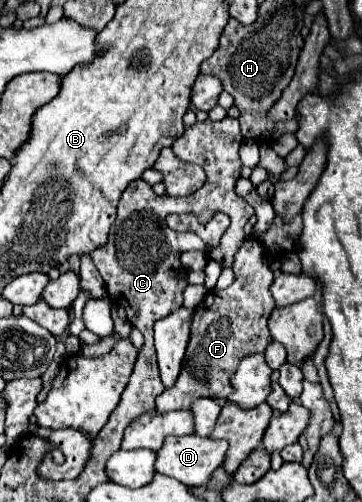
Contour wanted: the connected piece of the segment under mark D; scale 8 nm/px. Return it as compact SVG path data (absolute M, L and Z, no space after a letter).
M197 435L167 437L163 447L157 451L155 467L157 467L157 473L175 477L185 485L205 485L205 481L209 481L209 477L215 473L215 469L223 465L227 447L229 447L227 441L211 439L211 437L197 437Z

